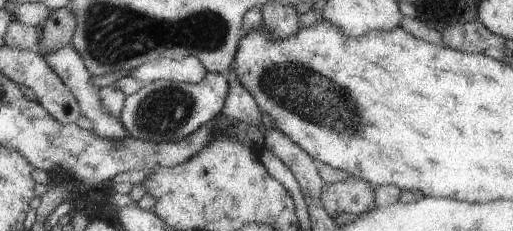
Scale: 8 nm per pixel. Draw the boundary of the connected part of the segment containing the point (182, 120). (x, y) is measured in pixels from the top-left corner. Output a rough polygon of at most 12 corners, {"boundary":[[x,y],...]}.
{"boundary":[[226,73],[126,96],[129,137],[177,142],[221,115]]}

